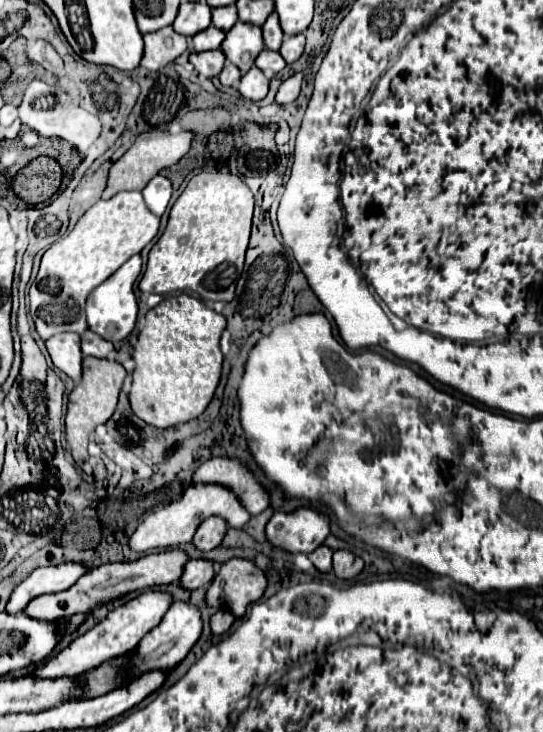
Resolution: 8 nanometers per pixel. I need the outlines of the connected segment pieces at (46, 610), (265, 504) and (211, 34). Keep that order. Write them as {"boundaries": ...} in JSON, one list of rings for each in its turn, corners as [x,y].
{"boundaries":[[[[160,551],[160,553],[144,555],[144,557],[130,561],[130,563],[100,565],[100,567],[94,567],[92,571],[88,571],[88,575],[82,575],[70,589],[66,589],[62,593],[50,593],[50,595],[42,595],[42,597],[32,599],[22,609],[22,613],[32,617],[32,619],[38,619],[38,621],[56,621],[60,617],[68,617],[74,613],[88,613],[94,607],[100,607],[108,601],[114,601],[130,591],[146,589],[152,585],[168,585],[172,581],[178,581],[182,577],[186,563],[188,563],[188,555],[184,551]]],[[[212,457],[206,463],[202,463],[194,477],[194,483],[206,481],[206,483],[224,483],[224,487],[234,487],[236,495],[240,495],[240,501],[252,515],[262,513],[270,507],[270,493],[266,487],[262,487],[252,471],[234,457]]],[[[210,25],[208,29],[196,33],[192,37],[192,43],[194,43],[194,51],[200,53],[200,51],[212,51],[212,49],[220,49],[224,41],[224,31],[216,29],[214,25]]]]}

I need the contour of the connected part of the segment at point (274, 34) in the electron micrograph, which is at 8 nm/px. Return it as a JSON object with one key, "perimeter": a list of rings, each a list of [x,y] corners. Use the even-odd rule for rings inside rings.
{"perimeter":[[[272,13],[266,23],[262,25],[262,33],[264,33],[264,43],[268,49],[272,51],[278,51],[280,45],[282,45],[282,29],[280,29],[280,23],[278,23],[278,15]]]}

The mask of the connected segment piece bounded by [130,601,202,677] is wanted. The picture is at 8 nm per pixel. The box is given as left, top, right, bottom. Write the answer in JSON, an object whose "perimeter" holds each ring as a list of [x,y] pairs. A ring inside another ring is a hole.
{"perimeter":[[[184,601],[172,603],[172,607],[164,615],[162,623],[158,627],[154,627],[148,635],[144,635],[144,639],[136,647],[134,655],[130,657],[130,661],[134,665],[132,677],[138,677],[138,675],[142,675],[146,671],[152,671],[152,669],[170,671],[172,667],[176,667],[188,655],[188,651],[192,649],[192,645],[198,641],[200,633],[202,633],[202,615],[200,615],[200,609],[196,605],[184,603]]]}

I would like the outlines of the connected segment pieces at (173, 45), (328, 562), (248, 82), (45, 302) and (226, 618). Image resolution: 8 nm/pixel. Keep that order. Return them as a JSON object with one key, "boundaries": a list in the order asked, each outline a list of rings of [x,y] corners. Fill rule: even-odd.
{"boundaries":[[[[164,27],[154,33],[144,35],[144,57],[142,67],[148,71],[160,71],[168,63],[172,63],[176,57],[180,57],[186,51],[186,37],[176,33],[172,27]]],[[[320,545],[316,551],[312,551],[310,555],[310,561],[316,565],[316,569],[320,571],[330,571],[332,569],[332,549],[326,547],[326,545]]],[[[252,67],[246,75],[242,75],[238,91],[250,101],[260,101],[268,93],[268,79],[258,67]]],[[[126,191],[118,193],[108,201],[98,201],[92,205],[76,223],[76,227],[60,241],[56,241],[44,255],[40,263],[40,271],[36,281],[30,287],[30,315],[36,323],[36,331],[40,333],[42,339],[50,339],[56,333],[62,331],[74,331],[74,333],[84,333],[88,329],[86,315],[84,315],[84,305],[86,297],[94,287],[104,283],[114,271],[122,267],[124,261],[128,261],[132,255],[140,253],[158,233],[160,227],[160,217],[156,217],[144,203],[140,191]]],[[[220,609],[220,611],[216,611],[214,615],[212,615],[212,619],[210,619],[210,627],[212,627],[212,633],[214,635],[222,635],[222,633],[226,633],[228,629],[230,629],[230,625],[234,623],[234,615],[232,615],[232,611],[228,611],[228,609]]]]}

